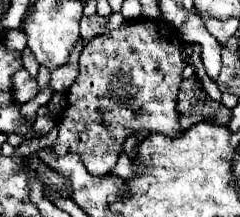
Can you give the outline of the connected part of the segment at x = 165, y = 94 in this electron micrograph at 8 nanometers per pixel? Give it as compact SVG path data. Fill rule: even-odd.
M138 19L122 25L116 31L102 35L100 39L92 39L90 43L84 45L80 53L80 75L66 91L66 109L56 119L58 137L50 147L52 155L60 157L66 153L78 153L90 175L104 177L116 165L118 149L124 145L124 139L128 135L146 129L150 133L164 133L168 137L172 135L178 137L182 129L178 123L176 97L178 97L178 87L182 83L184 67L186 61L182 57L182 43L178 31L170 27L168 35L168 29L152 19Z

